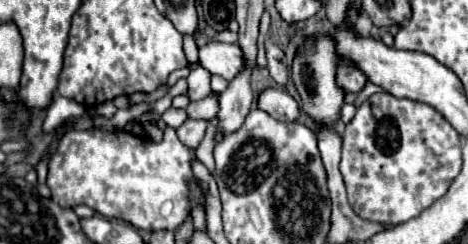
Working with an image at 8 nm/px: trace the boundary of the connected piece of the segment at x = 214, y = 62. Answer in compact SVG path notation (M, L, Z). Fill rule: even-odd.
M211 41L199 49L199 63L215 75L225 77L227 81L235 79L243 71L243 51L237 43L219 43Z

